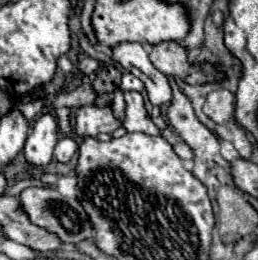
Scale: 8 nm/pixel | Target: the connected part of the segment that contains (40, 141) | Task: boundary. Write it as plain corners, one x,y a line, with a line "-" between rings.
42,115
32,127
26,145
24,157
34,167
46,167
52,161
52,151
58,141
58,125
52,115

